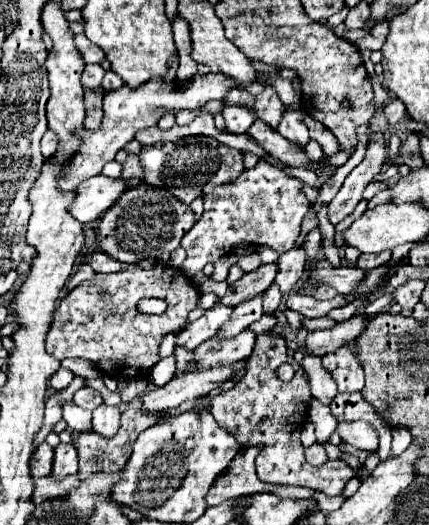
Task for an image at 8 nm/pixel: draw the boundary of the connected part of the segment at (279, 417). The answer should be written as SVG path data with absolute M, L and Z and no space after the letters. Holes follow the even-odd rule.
M272 333L258 335L256 337L256 349L252 351L252 355L246 361L248 361L246 373L240 379L236 379L234 387L224 389L222 393L212 397L210 413L214 415L216 423L222 429L228 429L228 433L234 433L234 437L244 447L258 447L262 443L262 449L256 457L256 473L258 473L260 481L274 483L274 485L302 485L302 487L310 487L310 489L320 489L326 495L340 495L342 487L346 485L348 479L352 479L356 475L356 471L346 461L326 461L320 467L312 467L304 459L304 447L300 443L300 431L302 431L304 423L308 421L308 405L310 405L312 395L310 395L310 387L308 387L308 379L304 375L304 369L300 367L300 363L294 357L288 355L288 347L286 347L284 337L272 335ZM282 363L290 363L296 371L296 375L290 383L284 383L276 377L276 369Z

